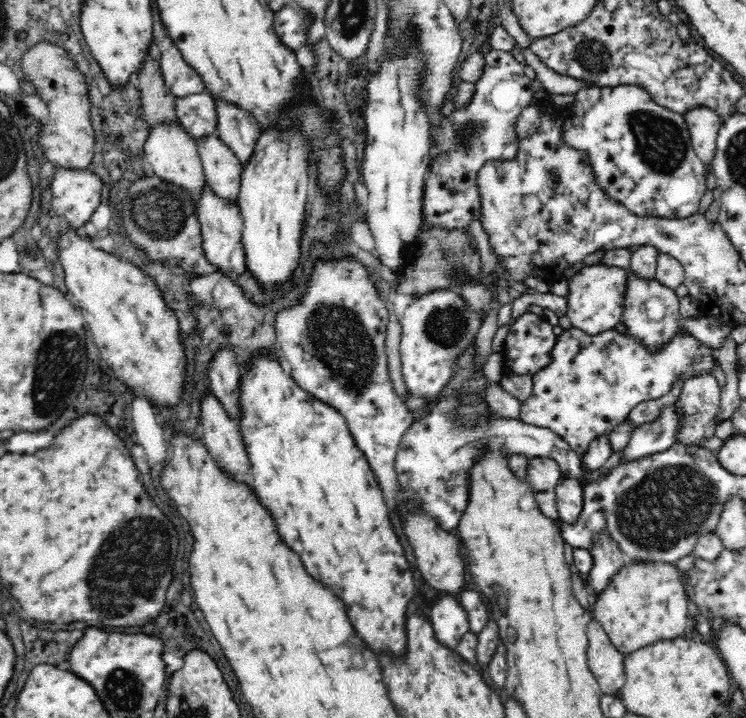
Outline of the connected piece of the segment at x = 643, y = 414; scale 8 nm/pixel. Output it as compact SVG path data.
M678 377L668 391L668 394L654 400L647 400L636 404L627 416L628 421L634 425L634 428L638 425L654 422L665 406L675 404L676 400L678 400L684 381L684 377Z

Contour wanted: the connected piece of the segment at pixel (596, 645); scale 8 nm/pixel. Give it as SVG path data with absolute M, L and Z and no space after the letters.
M592 618L587 627L587 663L601 692L617 696L625 683L624 654L612 644L603 627Z

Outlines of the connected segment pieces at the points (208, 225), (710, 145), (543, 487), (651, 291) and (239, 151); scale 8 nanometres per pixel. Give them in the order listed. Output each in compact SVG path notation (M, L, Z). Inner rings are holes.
M204 184L200 200L196 203L197 217L201 224L202 248L205 259L219 268L219 272L235 280L247 268L245 267L245 254L241 245L241 234L243 220L240 214L239 203L229 202L223 198L218 198L213 194L211 188Z
M708 107L691 108L682 115L689 128L692 147L709 171L712 169L716 152L717 134L721 125L720 116Z
M532 457L528 461L525 482L538 492L551 490L563 480L563 474L555 460L551 458Z
M628 271L628 279L621 322L626 326L626 333L629 336L635 338L648 350L658 352L681 329L683 318L678 307L680 297L676 295L675 290L660 285L655 278L648 278L648 281L644 281L643 278L638 278Z
M214 100L214 103L216 103L217 133L220 141L230 147L230 150L244 167L244 164L248 164L248 158L254 154L258 136L261 134L260 125L257 124L256 119L247 110L242 110L235 104L230 104L225 100Z

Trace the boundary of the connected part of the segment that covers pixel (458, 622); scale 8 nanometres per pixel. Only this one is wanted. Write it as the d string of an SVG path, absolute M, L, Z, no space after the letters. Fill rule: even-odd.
M443 596L436 604L432 606L429 618L430 623L432 624L432 629L436 634L436 640L448 648L454 649L455 646L458 646L462 636L470 632L467 612L456 596Z

